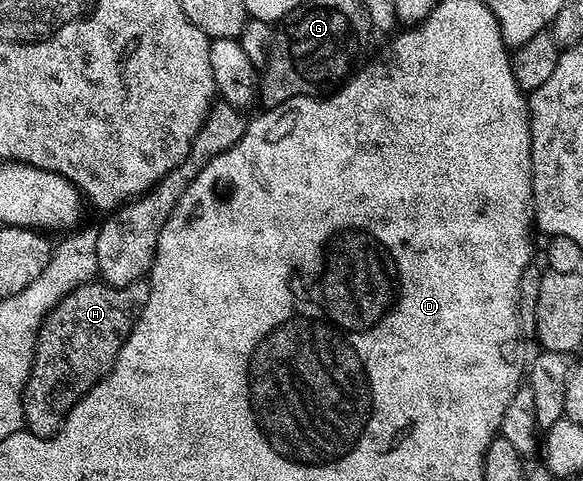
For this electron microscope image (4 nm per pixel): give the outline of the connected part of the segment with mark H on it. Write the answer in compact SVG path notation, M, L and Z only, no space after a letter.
M145 279L132 282L123 288L113 288L105 282L91 282L81 284L54 307L38 331L32 370L22 395L26 415L24 424L28 431L37 436L57 434L72 406L76 406L76 402L84 398L84 394L88 394L88 390L92 390L92 386L96 386L98 381L104 379L112 370L115 358L120 354L124 342L130 337L134 323L138 321L138 315L141 314L149 297L150 286Z

